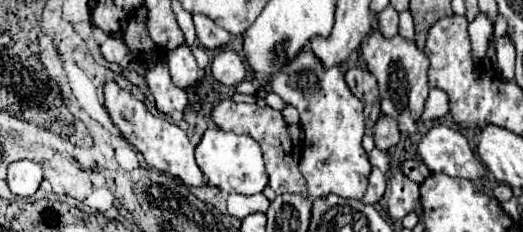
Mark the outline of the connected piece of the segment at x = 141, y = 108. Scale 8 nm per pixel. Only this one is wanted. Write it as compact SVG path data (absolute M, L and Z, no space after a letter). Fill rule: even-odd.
M107 81L103 85L103 99L105 99L103 107L109 113L113 125L119 129L119 133L133 147L137 147L143 153L145 161L153 169L163 171L163 173L171 173L173 177L181 179L185 185L203 185L205 183L203 173L195 163L195 155L193 155L195 147L191 145L187 133L181 127L169 123L167 119L161 119L161 117L155 117L153 113L149 113L147 107L137 97L133 97L125 89L119 89L119 85L115 81Z

